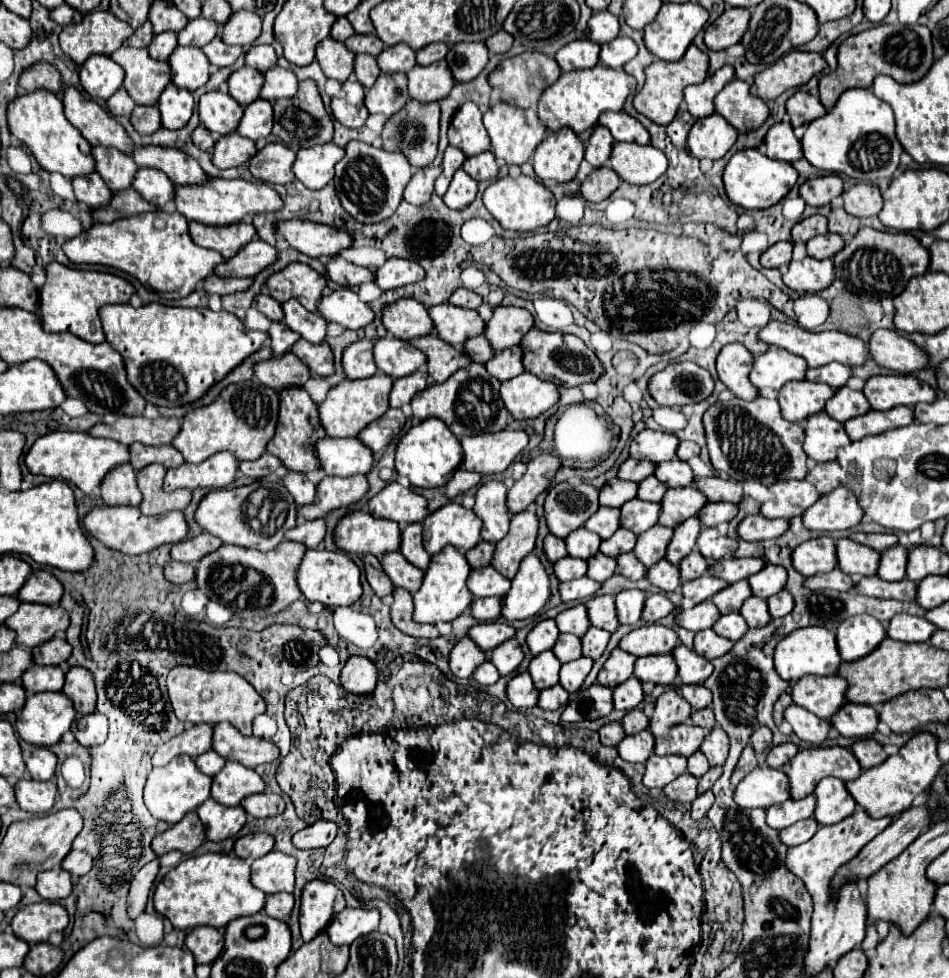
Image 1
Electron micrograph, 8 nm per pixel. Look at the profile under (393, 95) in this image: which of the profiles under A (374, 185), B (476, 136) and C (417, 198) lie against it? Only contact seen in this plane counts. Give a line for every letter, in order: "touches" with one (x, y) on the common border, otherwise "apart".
A: apart
B: apart
C: apart

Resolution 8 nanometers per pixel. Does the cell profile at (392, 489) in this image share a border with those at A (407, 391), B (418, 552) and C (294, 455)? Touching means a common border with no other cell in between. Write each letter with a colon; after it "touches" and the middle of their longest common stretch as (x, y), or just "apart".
A: apart
B: touches (412, 523)
C: apart

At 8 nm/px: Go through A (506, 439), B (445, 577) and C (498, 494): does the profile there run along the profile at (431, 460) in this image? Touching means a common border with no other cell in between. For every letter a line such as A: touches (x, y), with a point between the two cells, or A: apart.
A: touches (462, 452)
B: apart
C: apart

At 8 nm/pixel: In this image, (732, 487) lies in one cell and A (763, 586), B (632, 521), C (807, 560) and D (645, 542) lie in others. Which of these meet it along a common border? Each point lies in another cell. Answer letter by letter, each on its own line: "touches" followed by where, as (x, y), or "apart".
A: apart
B: apart
C: apart
D: apart

